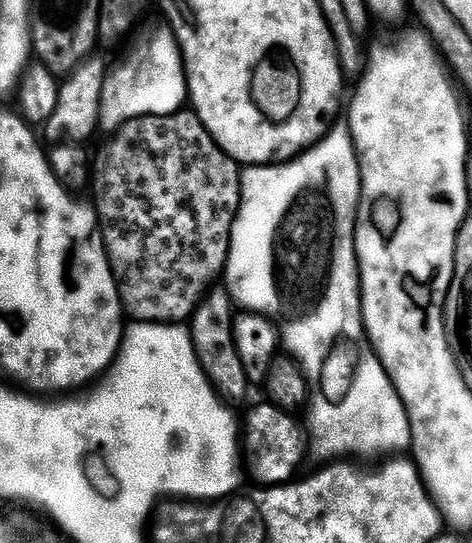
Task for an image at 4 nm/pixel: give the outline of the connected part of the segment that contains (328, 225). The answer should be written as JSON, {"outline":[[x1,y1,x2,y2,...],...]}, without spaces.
{"outline":[[338,126,333,129,323,140,318,141,313,148,304,152,297,160,284,163,279,166,250,166,242,172,242,201,238,207,238,216,234,220,234,229,230,235,230,257,226,260,226,271,224,273,224,284,228,289,229,295,232,297,233,303,239,309,245,310,247,313,258,317,265,317,266,320,276,325,277,337,281,347,284,349,285,355,301,369,303,375,306,376,308,385,308,409,310,408,310,432,308,428,308,436,314,440,318,440,318,444,327,452,328,455,334,456,330,458,346,458,349,452,371,452,372,455,378,456,381,452,394,452,390,454,398,454,401,448,409,449,412,441,410,438,410,419,406,413,406,407,403,406,398,392,394,389,394,383,388,378,388,374,384,370,384,366,379,362,378,356,374,353,374,348,370,344,370,340,365,337,364,344,356,344,356,366,358,366,358,374,356,374,356,384,350,384,350,392,348,398,342,398,338,402,344,402,342,408,330,410,324,386,320,382,320,364,326,360,328,352,326,352,326,344,322,342,332,342,334,336,354,336,358,340,360,332,366,332,366,326,362,323,362,290,360,287,360,277,358,275,358,255,354,249,354,228,358,225,358,204,362,201,362,169,358,166,358,153,354,151,354,141,351,140,349,131,345,127]]}

